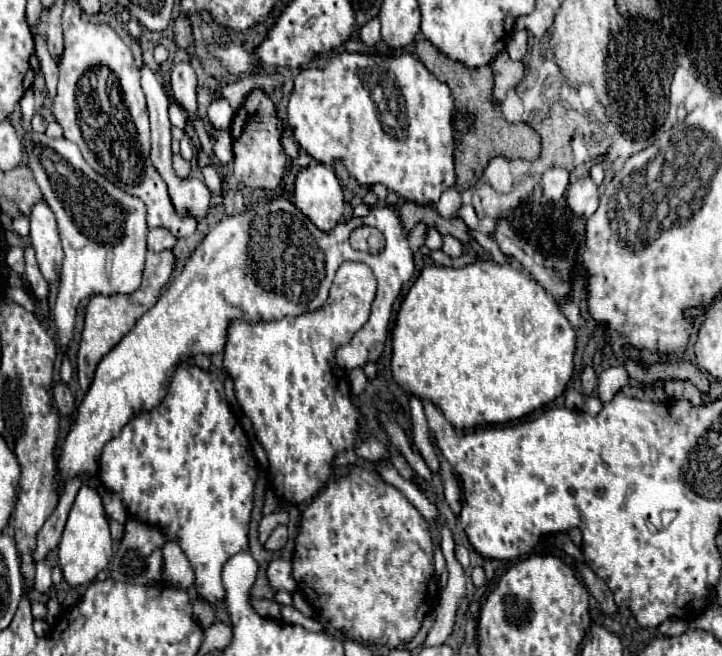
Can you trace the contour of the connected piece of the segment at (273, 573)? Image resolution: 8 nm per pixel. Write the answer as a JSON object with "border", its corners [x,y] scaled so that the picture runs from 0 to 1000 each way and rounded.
{"border":[[[380,852],[371,861],[371,886],[382,901],[410,901],[410,886],[404,880],[404,861],[399,852]]]}

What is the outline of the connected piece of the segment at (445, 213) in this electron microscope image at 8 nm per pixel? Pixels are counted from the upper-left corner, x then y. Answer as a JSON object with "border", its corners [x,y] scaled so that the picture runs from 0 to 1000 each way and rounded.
{"border":[[[620,288],[618,294],[612,294],[609,306],[601,309],[601,316],[612,331],[632,331],[637,319],[637,294],[632,288]]]}

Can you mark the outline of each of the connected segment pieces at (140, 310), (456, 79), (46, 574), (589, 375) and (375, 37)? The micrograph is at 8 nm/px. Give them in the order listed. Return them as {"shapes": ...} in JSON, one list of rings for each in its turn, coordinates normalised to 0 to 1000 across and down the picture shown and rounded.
{"shapes":[[[[205,383],[202,386],[202,404],[199,404],[199,422],[197,422],[197,434],[191,444],[180,447],[180,450],[158,450],[158,453],[147,453],[147,450],[130,450],[119,468],[119,489],[116,489],[116,505],[114,505],[114,517],[111,517],[111,532],[108,532],[108,584],[114,596],[122,596],[130,578],[130,566],[139,553],[139,547],[155,535],[166,517],[188,495],[188,489],[219,459],[224,441],[230,438],[230,431],[235,428],[241,410],[241,389],[238,383]]],[[[579,63],[576,84],[587,96],[587,102],[601,111],[604,120],[615,123],[632,151],[632,169],[629,169],[629,200],[632,200],[632,288],[643,291],[662,279],[668,270],[673,252],[684,239],[701,239],[701,242],[729,242],[740,245],[748,239],[748,206],[729,188],[704,188],[687,163],[687,154],[681,148],[681,105],[662,102],[648,105],[634,93],[618,90],[604,72],[598,72],[593,63]]],[[[58,852],[58,855],[50,858],[50,889],[47,889],[47,895],[50,895],[53,904],[66,904],[69,901],[69,895],[72,895],[69,870],[72,870],[72,864],[69,864],[66,852]]],[[[812,559],[806,566],[806,599],[814,605],[814,602],[820,602],[823,593],[825,593],[825,569],[820,559]]],[[[515,29],[512,35],[507,35],[507,41],[501,41],[499,59],[507,72],[521,72],[526,66],[526,35],[524,35],[524,29]]]]}

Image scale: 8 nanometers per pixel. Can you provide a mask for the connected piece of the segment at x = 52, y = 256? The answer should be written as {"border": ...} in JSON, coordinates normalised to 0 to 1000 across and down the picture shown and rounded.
{"border":[[[53,306],[42,325],[42,370],[50,383],[55,413],[66,431],[78,428],[86,404],[86,373],[78,349],[78,334],[61,306]]]}

